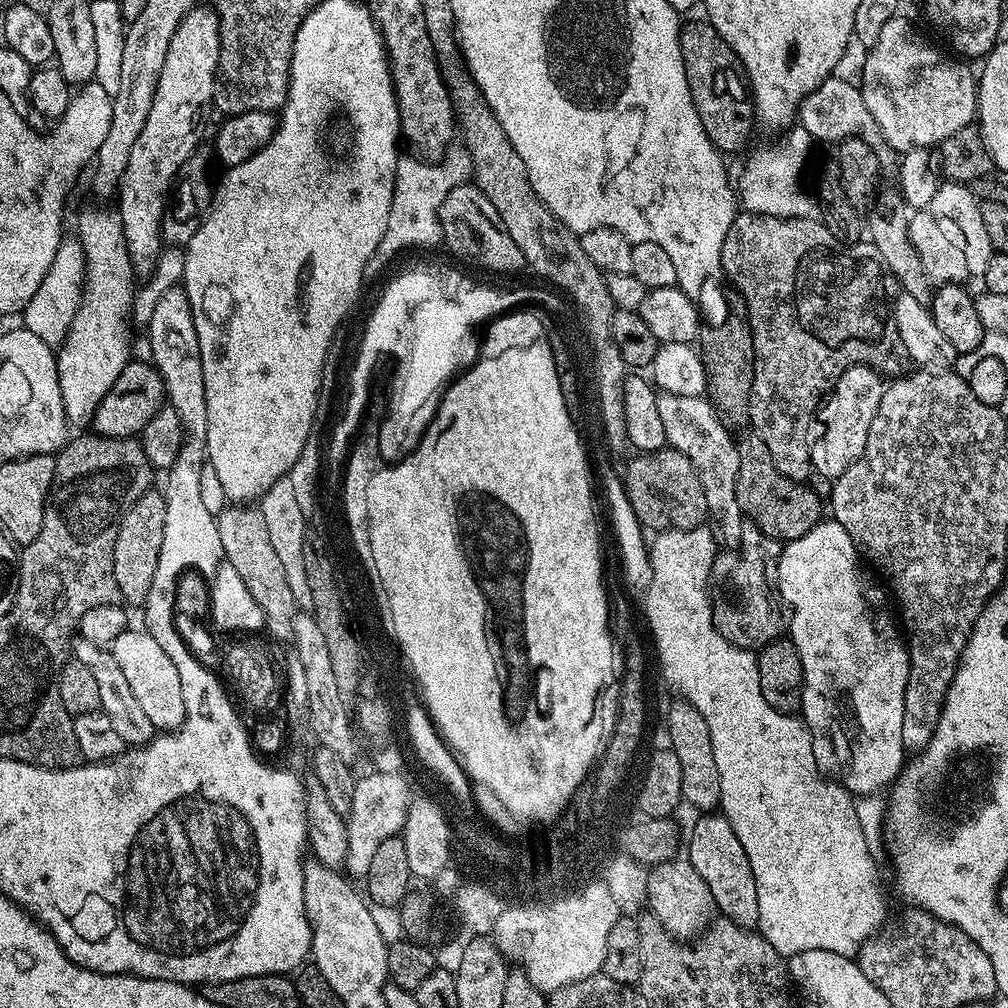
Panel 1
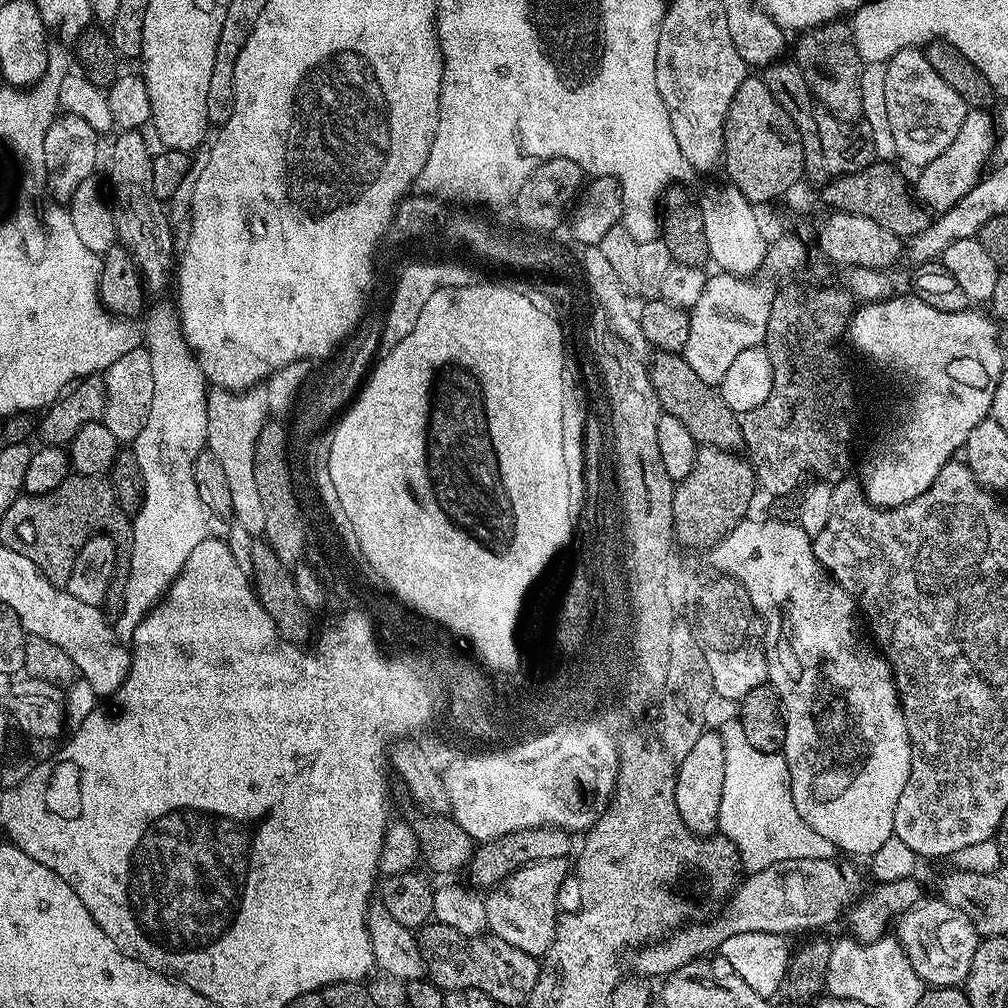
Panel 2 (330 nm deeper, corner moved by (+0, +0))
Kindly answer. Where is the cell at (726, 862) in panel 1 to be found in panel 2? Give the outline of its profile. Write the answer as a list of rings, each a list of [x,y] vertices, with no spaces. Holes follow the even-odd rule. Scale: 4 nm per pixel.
[[[706,730],[690,749],[690,754],[679,757],[674,786],[674,802],[678,802],[678,814],[691,832],[711,836],[720,827],[722,806],[722,782],[726,782],[726,752],[719,731]]]

